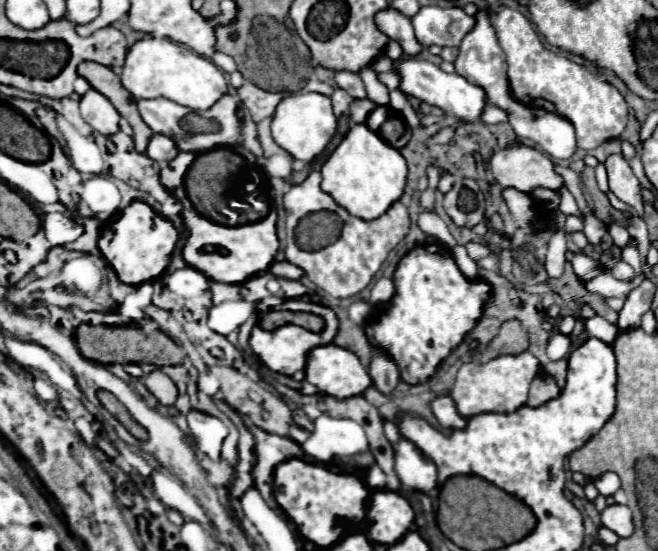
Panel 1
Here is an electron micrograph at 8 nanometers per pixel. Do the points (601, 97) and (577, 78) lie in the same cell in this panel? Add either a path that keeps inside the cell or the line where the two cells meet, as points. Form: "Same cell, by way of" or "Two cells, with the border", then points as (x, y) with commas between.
Same cell, by way of (596, 86)

